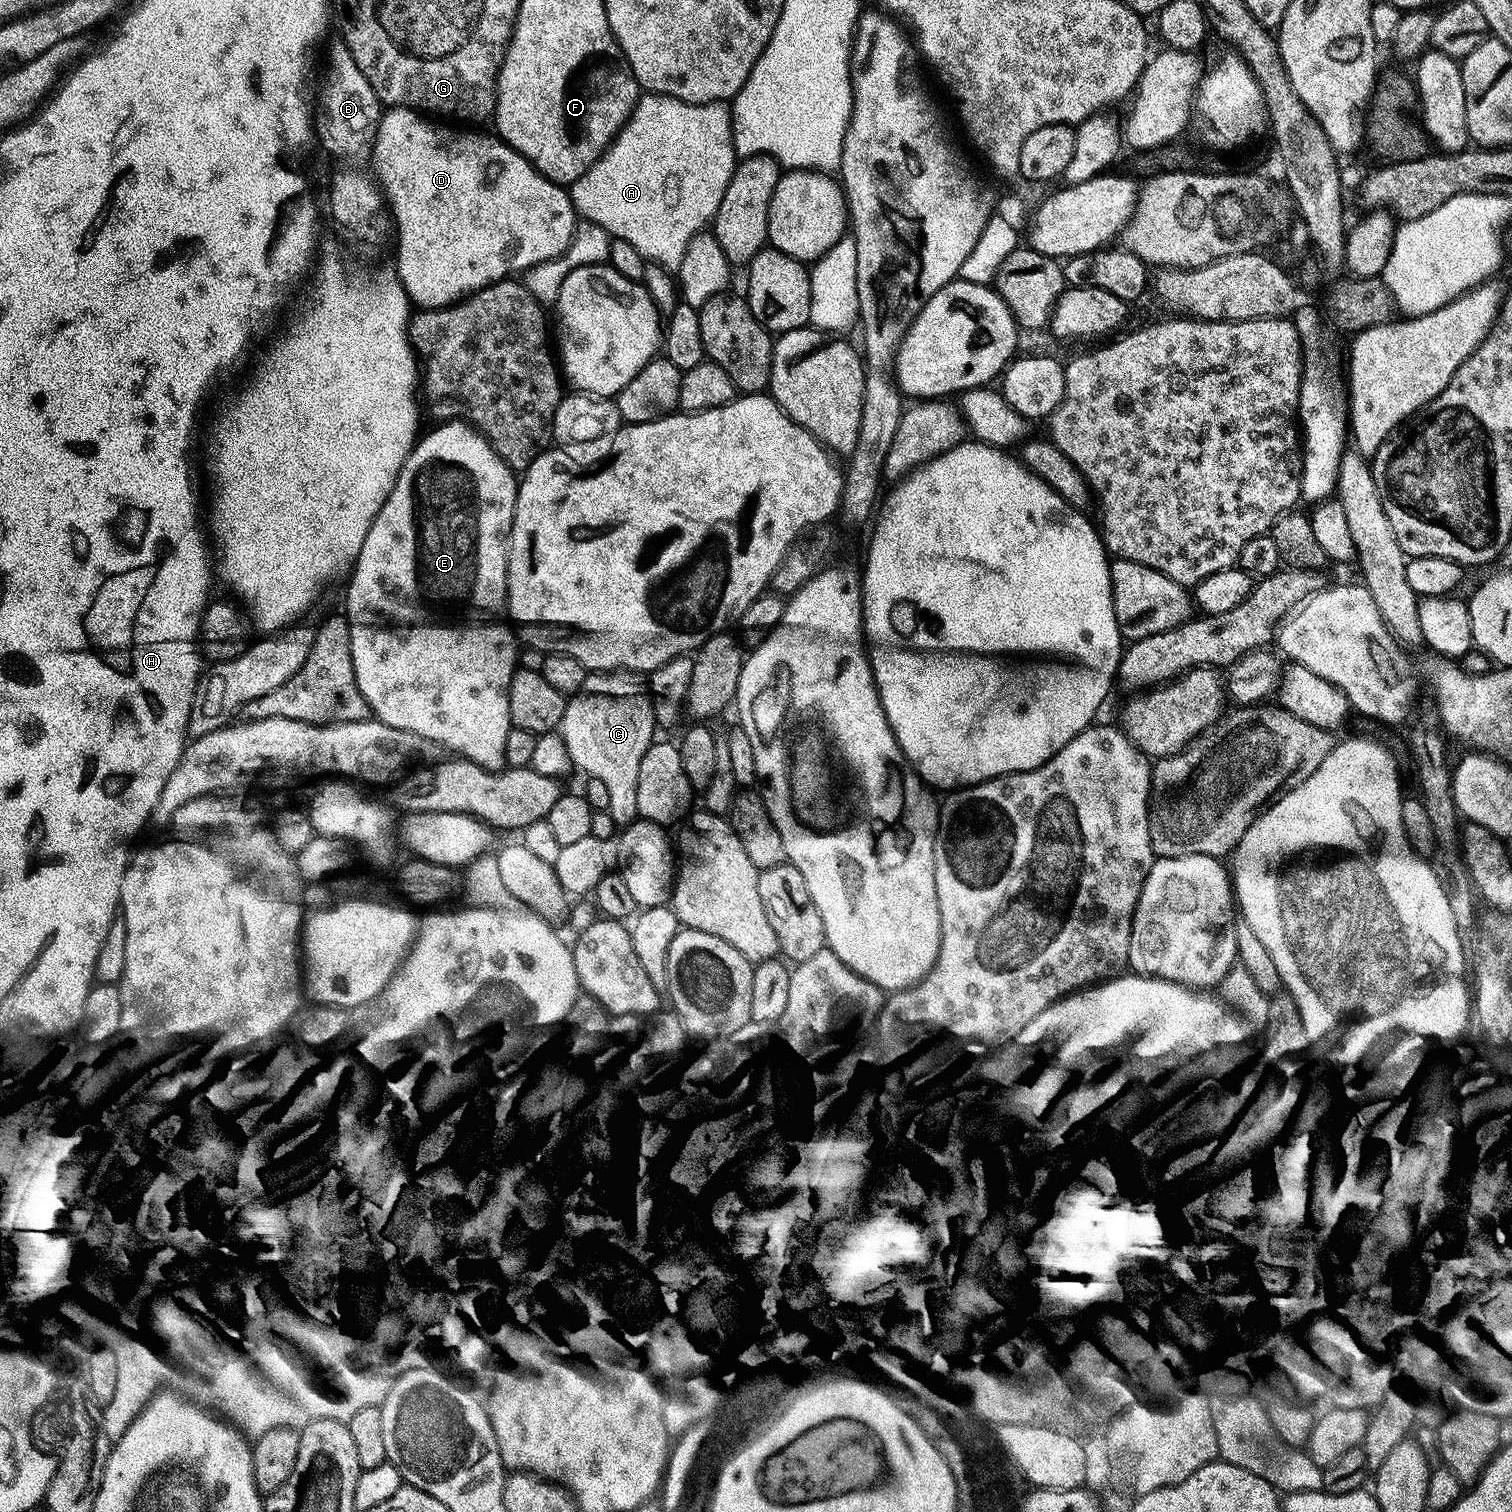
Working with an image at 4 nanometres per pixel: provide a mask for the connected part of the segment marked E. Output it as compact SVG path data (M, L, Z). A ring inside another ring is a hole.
M441 423L429 436L419 437L416 447L404 461L398 478L382 510L378 510L366 534L366 542L362 542L362 550L347 577L349 580L346 615L350 626L354 678L358 682L358 690L362 690L362 698L366 698L370 706L372 716L386 722L386 726L410 730L422 738L430 738L445 749L453 748L456 751L453 753L459 754L465 760L474 761L478 766L489 768L491 772L499 772L505 767L506 734L513 728L508 687L518 669L518 651L516 652L516 640L508 629L509 621L504 615L508 603L508 534L512 531L517 487L517 473L496 453L491 442L480 435L471 424Z

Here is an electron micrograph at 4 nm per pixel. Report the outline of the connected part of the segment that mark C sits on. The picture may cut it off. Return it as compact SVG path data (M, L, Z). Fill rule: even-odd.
M589 673L582 690L567 699L558 727L571 763L591 779L605 783L610 806L606 809L618 826L637 819L638 775L642 758L658 729L652 718L647 687L633 673Z

